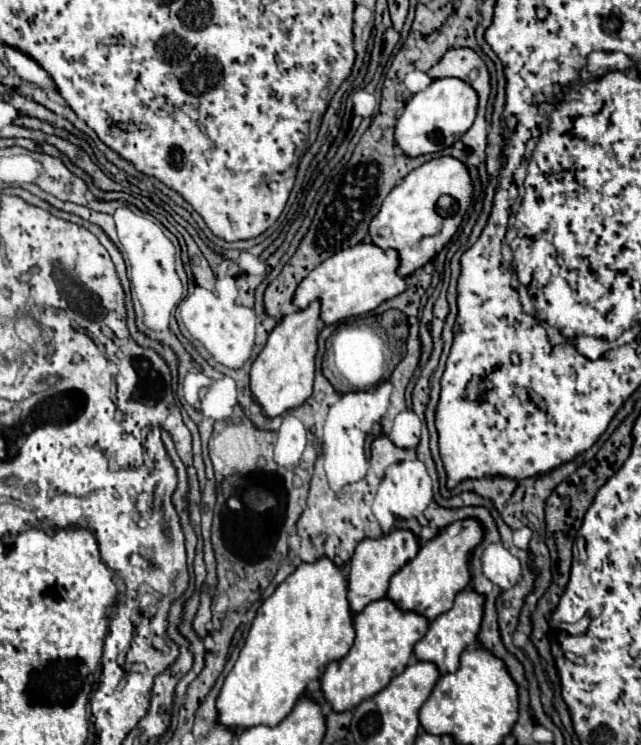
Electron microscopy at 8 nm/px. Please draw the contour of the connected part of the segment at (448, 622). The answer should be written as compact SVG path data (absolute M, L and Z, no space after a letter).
M463 589L455 597L455 605L449 611L445 611L443 615L439 615L437 619L431 621L429 631L415 645L415 657L421 659L421 661L433 661L441 673L457 671L461 651L469 643L477 641L477 633L479 633L481 619L483 619L483 609L485 609L485 597L477 591L473 591L473 589Z

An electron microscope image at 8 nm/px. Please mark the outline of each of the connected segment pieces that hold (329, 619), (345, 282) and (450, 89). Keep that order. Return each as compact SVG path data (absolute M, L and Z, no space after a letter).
M317 559L317 563L301 563L297 571L291 573L275 589L275 593L261 603L239 659L235 661L233 671L227 675L217 699L219 721L225 727L237 729L253 725L277 725L289 715L299 695L305 693L307 683L319 679L331 661L349 653L355 631L351 607L347 601L347 585L349 581L341 567L337 567L331 559Z
M359 243L347 247L333 257L325 259L317 269L313 269L297 287L293 303L305 309L311 301L321 301L321 319L325 325L343 321L347 317L363 315L379 307L383 301L401 295L407 289L405 277L397 273L399 255L393 249L381 249L375 243Z
M435 79L427 89L415 93L407 105L403 115L395 127L397 145L411 157L425 153L439 153L445 147L451 147L475 121L477 115L477 93L469 83L461 79Z

